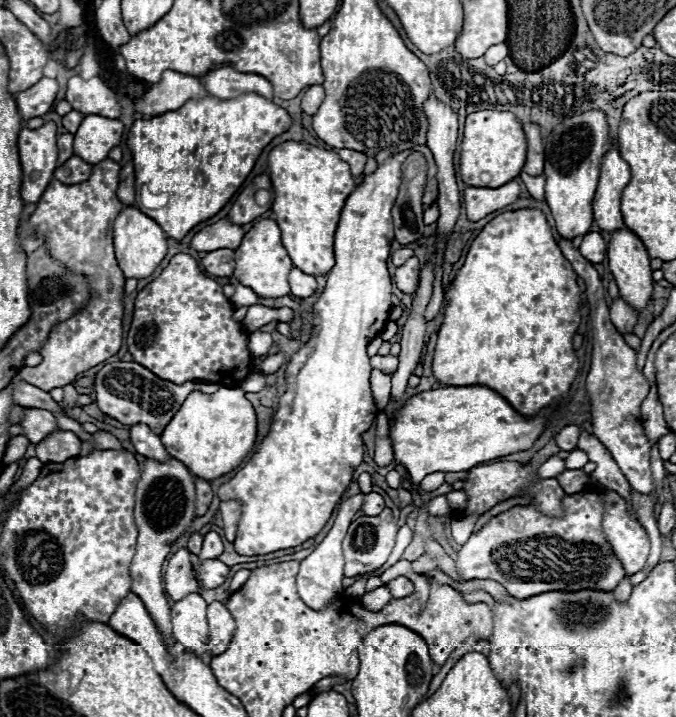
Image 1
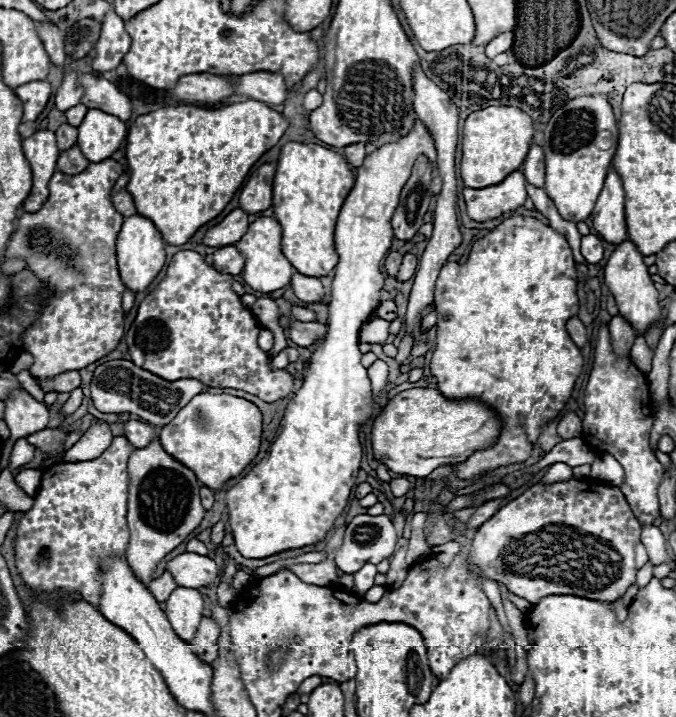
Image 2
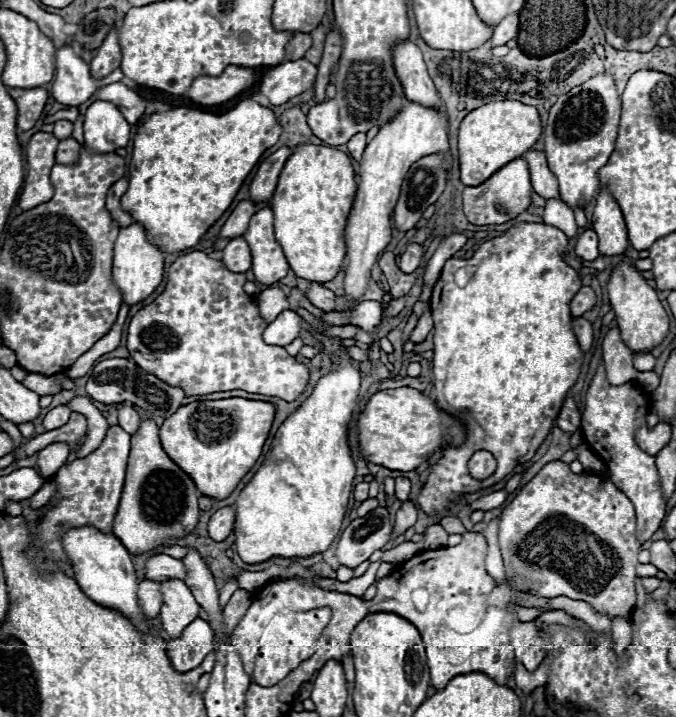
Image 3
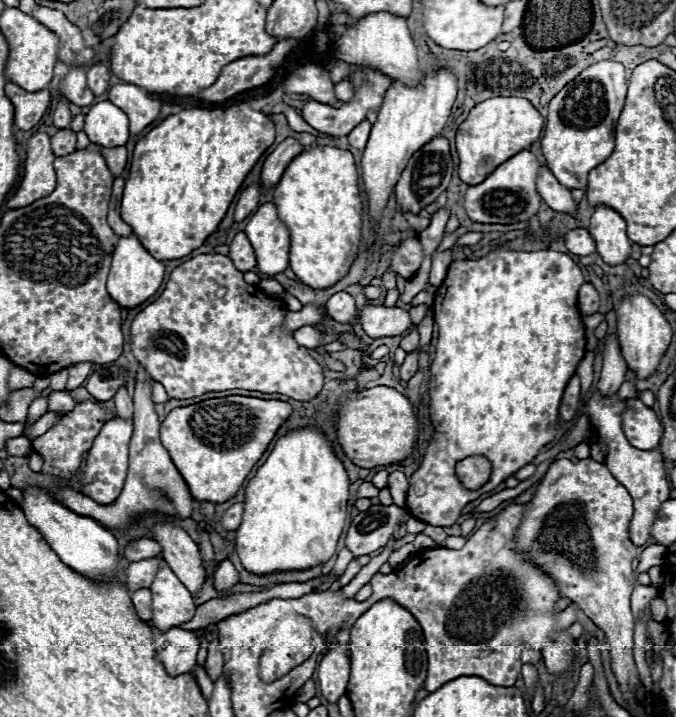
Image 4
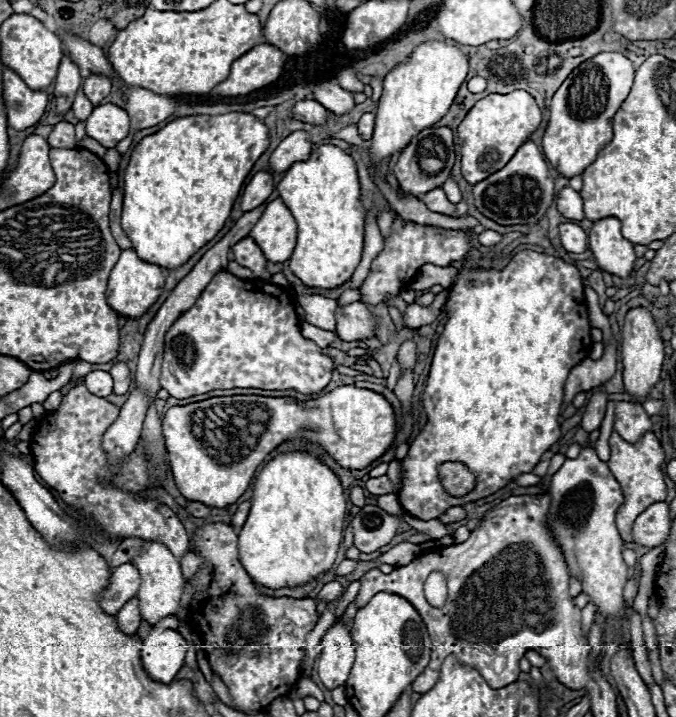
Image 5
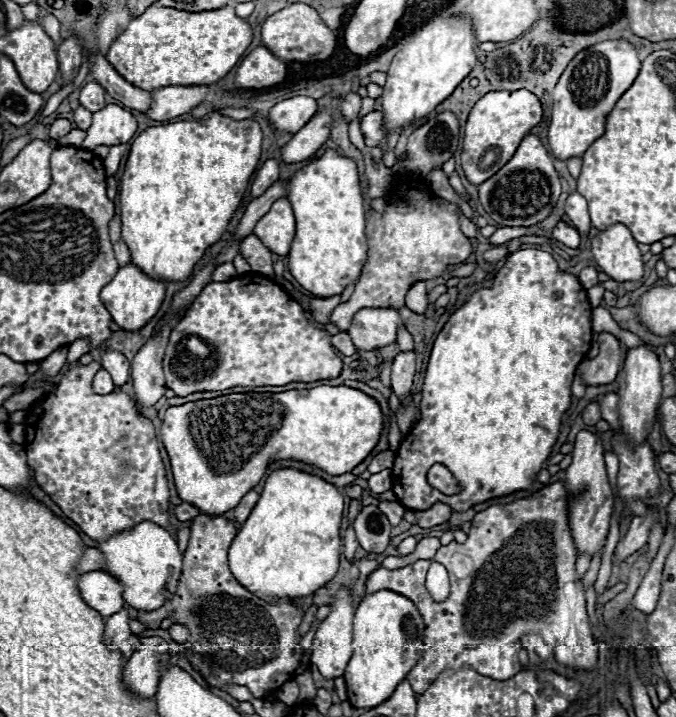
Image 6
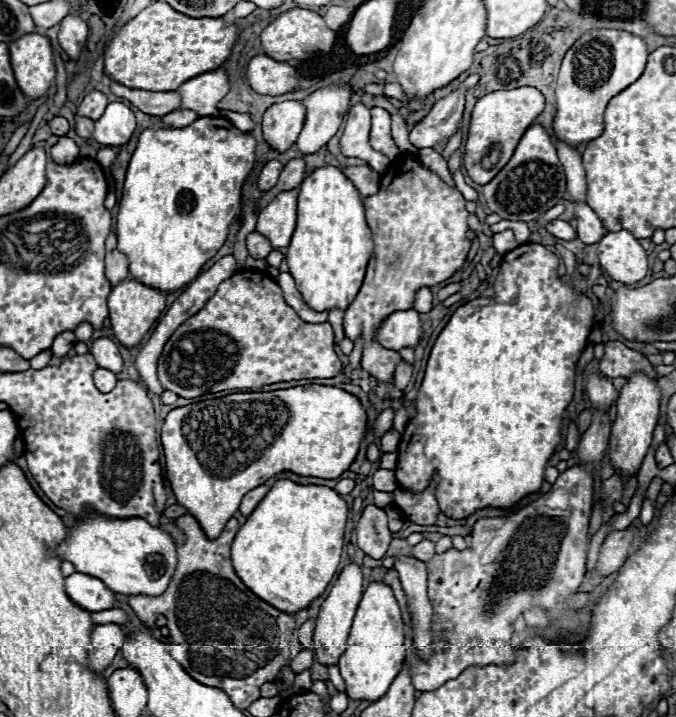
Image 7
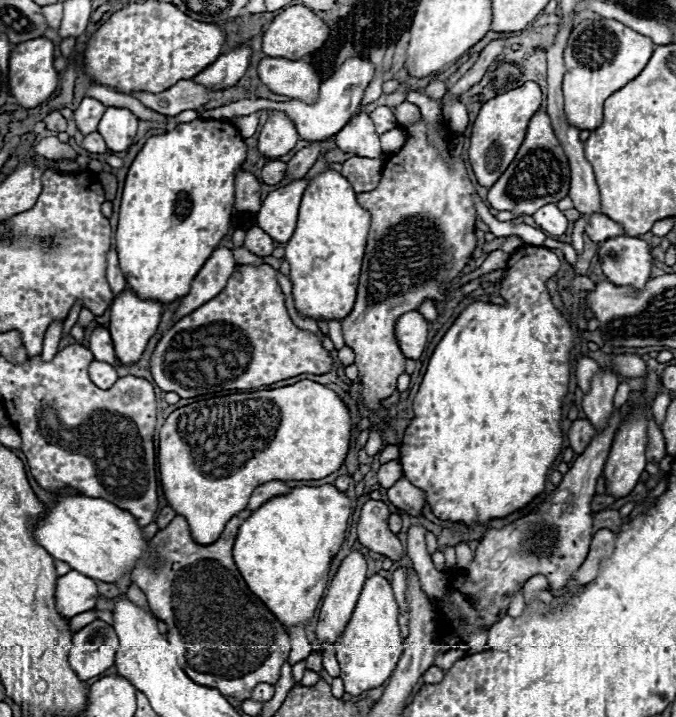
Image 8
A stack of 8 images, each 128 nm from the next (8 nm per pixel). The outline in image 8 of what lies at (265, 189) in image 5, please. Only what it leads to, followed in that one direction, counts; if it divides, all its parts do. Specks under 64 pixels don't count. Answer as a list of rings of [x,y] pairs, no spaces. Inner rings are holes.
[[[272,160],[262,168],[262,182],[270,184],[270,186],[278,184],[284,178],[284,172],[286,172],[286,162]]]

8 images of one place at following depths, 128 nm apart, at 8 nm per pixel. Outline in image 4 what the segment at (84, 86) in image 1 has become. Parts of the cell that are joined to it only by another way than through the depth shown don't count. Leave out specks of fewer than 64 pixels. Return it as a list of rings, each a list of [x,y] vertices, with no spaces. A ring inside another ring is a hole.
[[[118,84],[112,86],[108,92],[112,104],[122,108],[130,118],[130,136],[140,134],[150,122],[154,122],[160,116],[162,102],[152,98],[148,92],[144,92],[140,86],[134,84]]]

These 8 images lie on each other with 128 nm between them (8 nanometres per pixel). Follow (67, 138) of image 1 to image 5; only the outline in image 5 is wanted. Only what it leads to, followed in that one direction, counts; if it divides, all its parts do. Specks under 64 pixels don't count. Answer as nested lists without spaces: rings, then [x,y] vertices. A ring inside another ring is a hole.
[[[62,56],[60,68],[58,68],[58,78],[54,84],[54,98],[56,98],[58,112],[66,114],[70,110],[80,84],[82,84],[82,76],[80,76],[78,66],[70,60],[70,56]]]

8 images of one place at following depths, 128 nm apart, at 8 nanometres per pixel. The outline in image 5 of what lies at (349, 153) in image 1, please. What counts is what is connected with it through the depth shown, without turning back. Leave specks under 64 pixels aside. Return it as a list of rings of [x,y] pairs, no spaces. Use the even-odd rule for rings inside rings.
[[[366,112],[366,114],[360,118],[360,122],[358,122],[358,132],[360,132],[360,136],[362,136],[364,140],[370,140],[370,138],[372,138],[374,118],[376,118],[374,112]]]

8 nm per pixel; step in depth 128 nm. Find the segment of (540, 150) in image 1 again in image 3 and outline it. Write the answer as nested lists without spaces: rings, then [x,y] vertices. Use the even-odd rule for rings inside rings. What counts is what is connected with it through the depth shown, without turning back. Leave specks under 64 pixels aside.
[[[528,150],[524,154],[528,166],[530,166],[530,178],[532,178],[532,186],[534,192],[540,194],[544,200],[560,200],[560,190],[558,190],[558,180],[552,174],[552,170],[546,164],[546,156],[544,152],[536,152],[536,150]]]

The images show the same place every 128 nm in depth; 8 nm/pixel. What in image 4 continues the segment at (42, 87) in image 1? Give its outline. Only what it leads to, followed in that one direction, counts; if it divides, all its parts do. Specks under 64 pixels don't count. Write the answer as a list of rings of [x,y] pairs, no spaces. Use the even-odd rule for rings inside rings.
[[[6,82],[6,96],[14,104],[14,126],[18,130],[30,130],[32,126],[36,126],[46,114],[50,104],[48,90],[26,92],[14,82]]]

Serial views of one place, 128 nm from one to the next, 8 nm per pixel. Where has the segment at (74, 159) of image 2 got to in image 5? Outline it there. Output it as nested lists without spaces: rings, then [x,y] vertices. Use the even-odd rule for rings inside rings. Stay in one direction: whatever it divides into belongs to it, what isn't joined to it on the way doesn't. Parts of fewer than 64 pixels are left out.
[[[58,122],[54,124],[50,136],[48,136],[48,144],[52,148],[74,148],[74,124],[70,122]]]

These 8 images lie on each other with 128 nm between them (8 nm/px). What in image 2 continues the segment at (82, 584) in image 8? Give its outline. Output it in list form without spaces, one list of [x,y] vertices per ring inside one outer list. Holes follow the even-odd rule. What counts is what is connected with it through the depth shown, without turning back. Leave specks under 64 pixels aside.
[[[180,554],[166,564],[166,572],[172,574],[174,582],[184,588],[200,588],[216,582],[220,566],[200,554]]]

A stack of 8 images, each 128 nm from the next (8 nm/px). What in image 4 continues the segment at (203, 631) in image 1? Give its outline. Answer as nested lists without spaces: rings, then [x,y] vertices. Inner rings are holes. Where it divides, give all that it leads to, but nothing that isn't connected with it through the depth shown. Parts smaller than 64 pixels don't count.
[[[166,562],[158,566],[156,578],[150,586],[152,592],[152,624],[154,628],[166,632],[168,628],[190,622],[196,612],[192,594],[176,578]]]

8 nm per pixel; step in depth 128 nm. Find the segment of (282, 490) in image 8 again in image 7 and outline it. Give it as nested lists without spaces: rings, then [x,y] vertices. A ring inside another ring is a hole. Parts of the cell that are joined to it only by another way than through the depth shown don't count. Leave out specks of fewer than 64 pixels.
[[[260,484],[258,488],[254,488],[254,490],[250,490],[244,498],[242,498],[242,504],[240,504],[240,512],[244,514],[244,516],[250,516],[252,514],[252,510],[260,504],[260,500],[266,496],[266,492],[268,492],[270,488],[266,486],[266,484]]]

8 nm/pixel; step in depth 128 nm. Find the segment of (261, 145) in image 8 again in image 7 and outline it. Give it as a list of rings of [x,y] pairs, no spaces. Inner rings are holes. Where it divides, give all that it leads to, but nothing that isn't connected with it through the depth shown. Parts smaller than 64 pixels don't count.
[[[288,100],[280,104],[272,104],[264,112],[262,134],[264,140],[278,152],[286,152],[300,134],[304,126],[304,106],[300,100]]]

